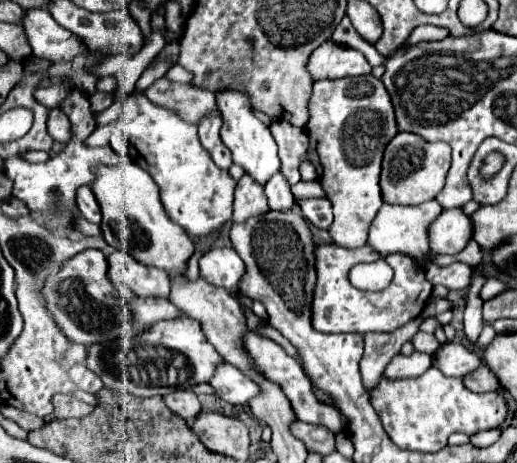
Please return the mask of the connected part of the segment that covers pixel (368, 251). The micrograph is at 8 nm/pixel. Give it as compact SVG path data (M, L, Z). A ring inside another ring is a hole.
M321 243L315 247L315 269L317 269L317 283L313 289L311 323L321 333L363 333L365 335L367 331L385 331L385 333L395 331L397 327L405 325L407 321L415 319L421 313L421 303L429 299L433 289L433 285L425 279L425 271L415 259L403 253L391 253L387 257L381 257L381 253L371 249L371 245L345 249L335 243ZM379 259L385 259L395 271L391 285L377 293L355 289L349 283L351 267L355 267L357 263L379 261Z

